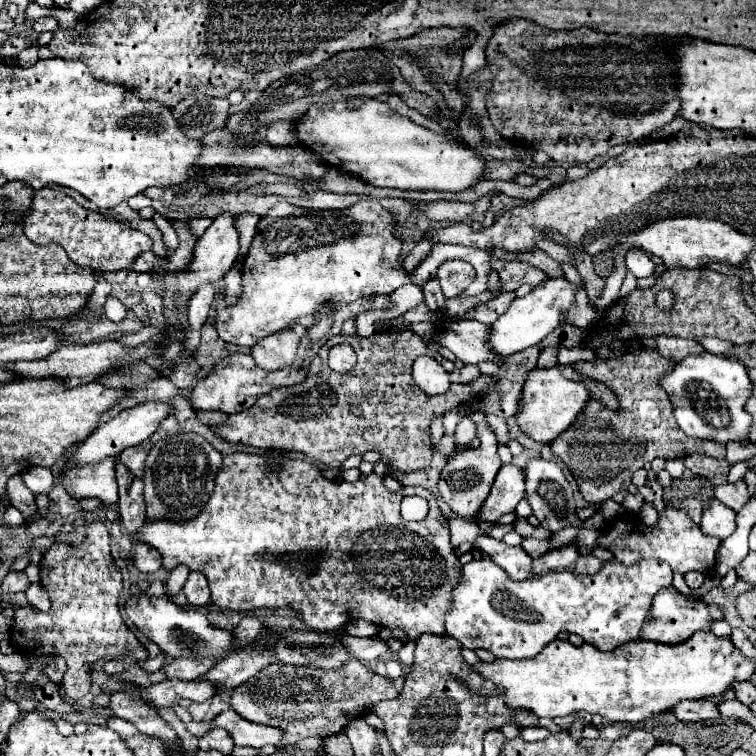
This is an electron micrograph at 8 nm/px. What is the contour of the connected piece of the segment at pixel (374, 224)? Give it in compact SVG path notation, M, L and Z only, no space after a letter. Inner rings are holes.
M279 202L273 206L259 222L259 232L255 234L247 258L243 262L243 294L239 302L229 308L223 302L225 288L221 286L217 294L221 298L215 302L217 310L217 332L219 338L229 344L253 346L261 338L285 330L291 322L303 316L319 312L319 306L327 304L335 310L343 304L351 304L359 298L371 294L391 294L399 286L413 284L411 272L401 266L403 240L391 230L395 218L377 202L357 202L343 210L307 210L297 208L289 202Z

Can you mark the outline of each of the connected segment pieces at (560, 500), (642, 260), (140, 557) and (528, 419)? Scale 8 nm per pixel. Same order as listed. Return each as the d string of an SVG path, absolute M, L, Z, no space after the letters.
M531 460L525 466L525 476L527 476L527 490L525 490L525 500L529 502L529 506L533 508L533 514L537 516L537 520L541 522L543 528L549 528L553 532L559 532L567 526L579 526L579 518L577 518L577 504L575 504L575 496L573 496L573 488L567 482L567 478L563 476L561 468L555 462L549 460Z
M631 250L631 252L627 252L625 262L627 262L629 272L633 272L637 278L639 276L651 276L653 270L655 270L655 264L653 264L651 256L647 252L643 252L643 250Z
M139 544L135 548L133 560L135 560L135 566L141 572L147 572L147 574L153 574L153 572L157 572L161 568L161 554L149 544Z
M553 366L549 370L535 368L523 386L523 412L517 414L517 424L529 438L543 442L543 444L551 444L575 422L575 418L583 412L591 396L599 404L607 406L609 410L617 414L621 412L621 404L615 392L611 392L611 388L607 388L605 384L587 380L587 376L573 372L571 366Z

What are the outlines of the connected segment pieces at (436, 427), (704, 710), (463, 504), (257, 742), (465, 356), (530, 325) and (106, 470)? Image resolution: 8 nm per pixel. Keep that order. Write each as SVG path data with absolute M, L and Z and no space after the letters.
M435 418L431 422L431 444L433 444L433 452L437 452L437 444L439 444L441 436L443 436L443 422L441 422L441 418Z
M685 700L679 702L675 708L671 708L671 712L681 722L699 722L699 720L717 718L721 714L717 704L711 700Z
M491 428L479 430L479 438L481 438L481 446L477 450L469 448L469 450L455 454L445 464L445 468L441 470L441 478L439 478L439 494L443 496L443 500L451 506L455 514L471 522L475 522L475 516L479 514L479 508L483 506L487 492L491 492L491 484L501 468L501 460L497 456L497 440L495 440L493 430Z
M225 710L221 712L215 720L213 726L225 728L235 746L253 746L253 748L261 748L261 746L277 746L283 740L283 730L275 728L275 726L263 726L263 724L251 724L249 720L243 720L235 710Z
M477 320L449 322L449 326L439 334L439 340L461 362L479 364L485 360L501 366L505 360L501 356L495 356L495 352L489 352L491 348L487 348L487 326Z
M559 276L559 278L547 278L541 284L537 284L527 296L515 298L509 310L495 324L491 324L491 334L489 334L491 348L501 356L509 356L539 344L547 334L559 328L561 318L569 312L571 304L575 302L575 294L577 286L569 282L565 276Z
M107 458L99 464L71 468L63 474L61 484L75 500L99 498L107 506L113 506L119 500L115 482L115 458Z

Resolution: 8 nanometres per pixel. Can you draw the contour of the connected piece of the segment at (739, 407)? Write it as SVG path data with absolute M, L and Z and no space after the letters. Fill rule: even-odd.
M699 354L687 356L679 362L667 376L661 378L663 388L669 392L675 406L675 418L679 428L687 436L715 440L725 446L727 442L739 442L747 446L747 430L751 430L751 416L745 412L745 402L753 392L753 382L749 380L747 368L727 356Z

